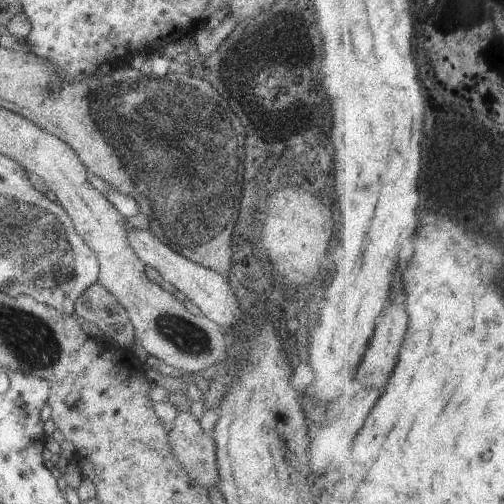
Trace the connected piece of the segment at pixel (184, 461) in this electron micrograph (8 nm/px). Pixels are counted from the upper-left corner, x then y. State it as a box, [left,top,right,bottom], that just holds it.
[166,410,219,491]

